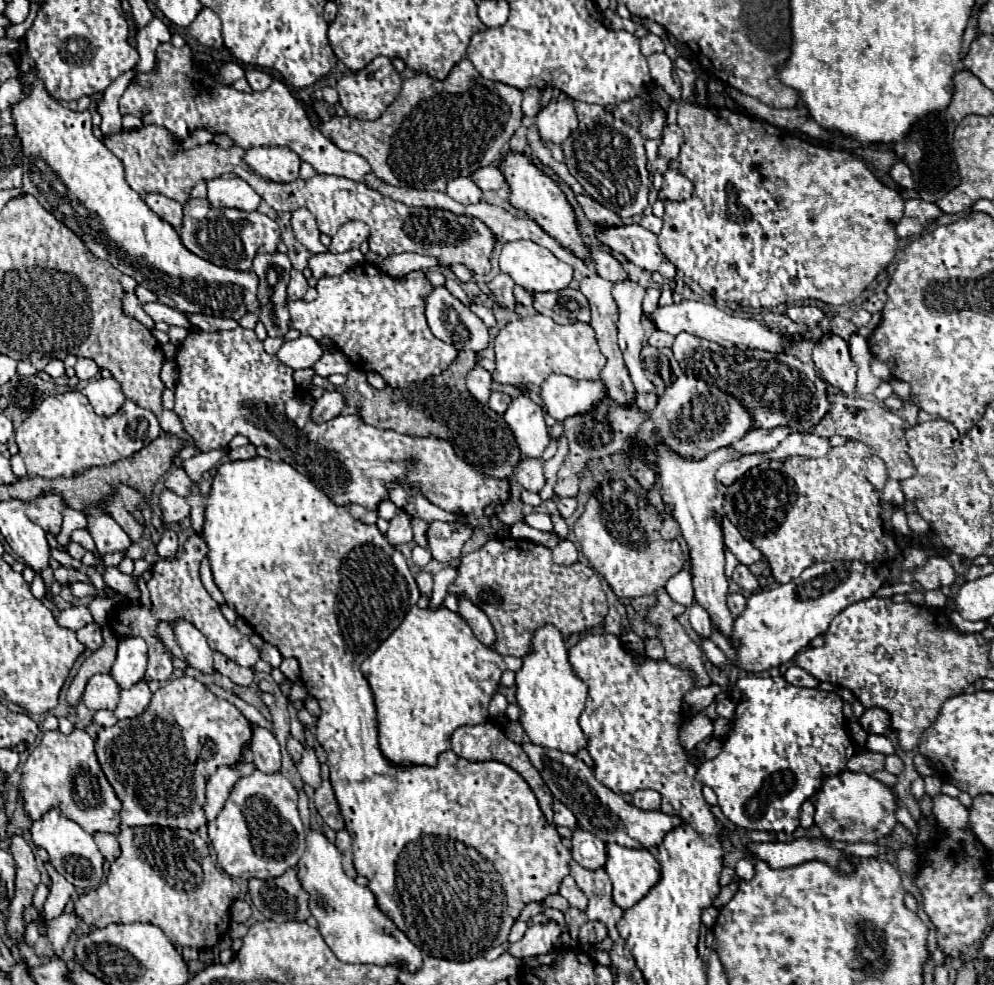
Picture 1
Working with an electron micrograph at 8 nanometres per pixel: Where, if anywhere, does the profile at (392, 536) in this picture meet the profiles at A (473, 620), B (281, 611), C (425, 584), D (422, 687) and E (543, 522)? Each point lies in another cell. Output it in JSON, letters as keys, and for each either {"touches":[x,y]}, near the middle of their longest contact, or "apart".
{"A":"apart","B":{"touches":[390,543]},"C":"apart","D":"apart","E":"apart"}

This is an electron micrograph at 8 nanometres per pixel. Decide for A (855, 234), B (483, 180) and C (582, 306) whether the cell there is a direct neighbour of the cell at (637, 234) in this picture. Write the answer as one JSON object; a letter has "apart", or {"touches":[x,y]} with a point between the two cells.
{"A":{"touches":[665,255]},"B":"apart","C":"apart"}

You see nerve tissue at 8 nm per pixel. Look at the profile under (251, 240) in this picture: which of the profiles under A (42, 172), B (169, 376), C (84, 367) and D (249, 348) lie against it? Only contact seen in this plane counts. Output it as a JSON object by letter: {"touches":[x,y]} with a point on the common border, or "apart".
{"A":{"touches":[207,259]},"B":"apart","C":"apart","D":"apart"}

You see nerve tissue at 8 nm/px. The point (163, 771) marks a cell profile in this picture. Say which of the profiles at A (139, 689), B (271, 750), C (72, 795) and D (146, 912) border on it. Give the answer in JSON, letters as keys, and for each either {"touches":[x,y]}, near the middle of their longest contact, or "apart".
{"A":{"touches":[140,713]},"B":{"touches":[251,737]},"C":{"touches":[109,783]},"D":{"touches":[160,825]}}

